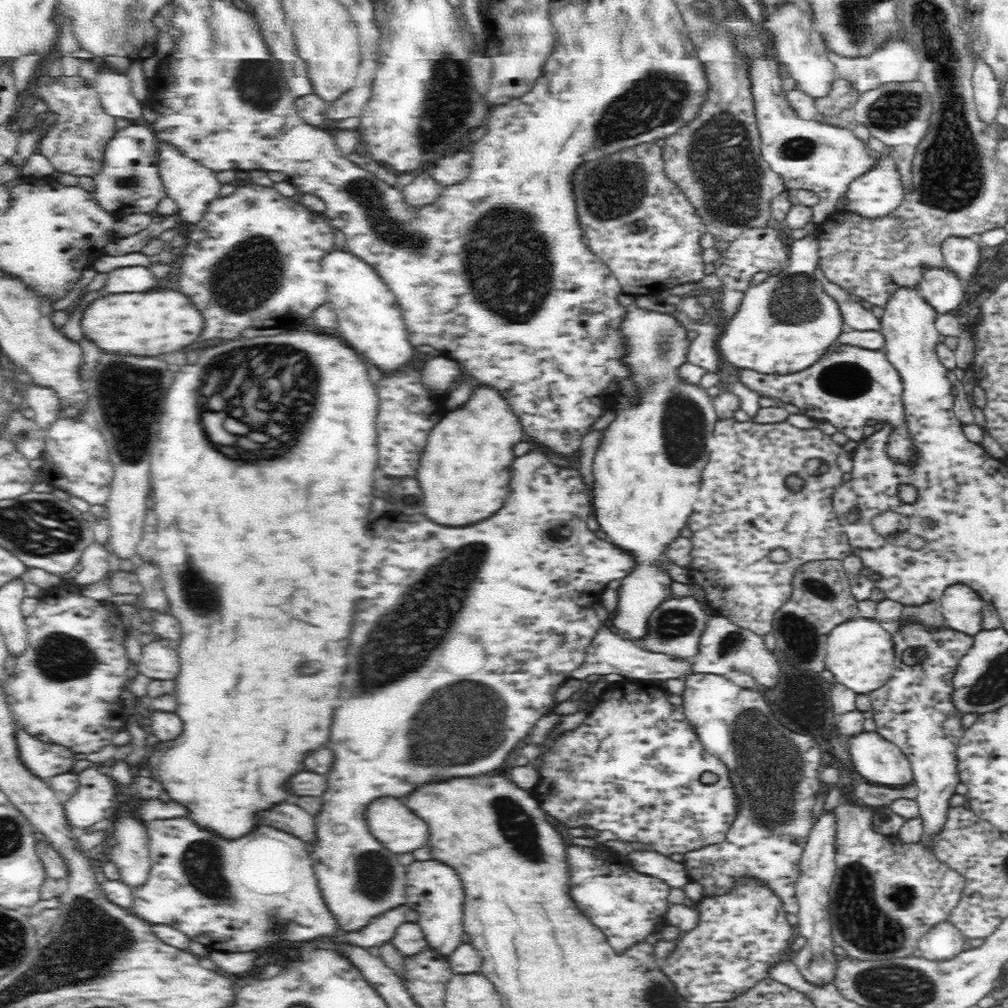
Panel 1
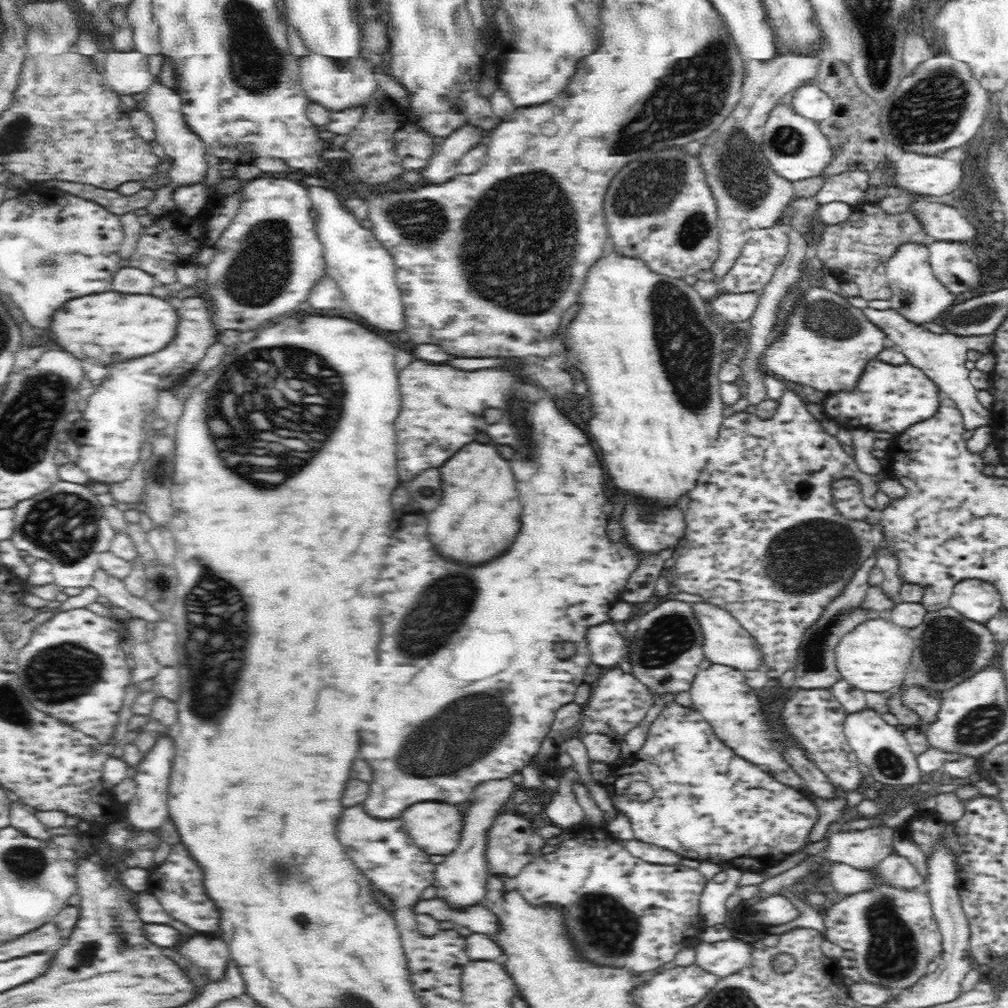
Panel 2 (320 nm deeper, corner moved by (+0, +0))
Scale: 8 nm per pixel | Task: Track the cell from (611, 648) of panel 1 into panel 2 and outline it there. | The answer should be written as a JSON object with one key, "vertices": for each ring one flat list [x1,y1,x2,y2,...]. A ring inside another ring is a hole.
{"vertices":[[600,624,588,630,589,658,592,658,590,661,603,671,614,668,622,662,620,658,628,650,626,646,632,646,632,644,626,644,620,632,616,632,616,628,610,624]]}

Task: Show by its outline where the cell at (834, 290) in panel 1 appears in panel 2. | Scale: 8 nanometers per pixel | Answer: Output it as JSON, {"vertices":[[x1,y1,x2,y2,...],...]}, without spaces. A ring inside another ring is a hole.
{"vertices":[[866,307,863,309,863,314,865,317,872,322,882,333,888,341,890,346,894,346,896,349,899,349,902,354,905,354,908,362,916,365,916,368,924,371,924,374,935,383,938,388,938,392,942,396,952,400,957,408,960,409,960,412,963,416,963,423,965,430,976,430,981,426,990,425,990,411,986,409,977,399,976,389,972,386,972,383,968,378,968,369,966,368,965,363,968,361,966,353,968,350,978,350,978,352,990,353,991,344,993,341,992,335,986,336,961,336,960,334,932,334,927,330,924,330,922,327,916,327,912,325,911,322,908,322,901,314,898,314,898,311,892,309,886,310,877,310,871,307]]}

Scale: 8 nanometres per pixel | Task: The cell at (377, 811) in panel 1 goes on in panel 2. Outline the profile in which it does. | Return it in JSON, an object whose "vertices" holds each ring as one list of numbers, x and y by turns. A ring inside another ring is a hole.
{"vertices":[[433,802,412,804,398,818,412,842,429,855,452,852,461,837,460,820,464,820,456,808]]}

